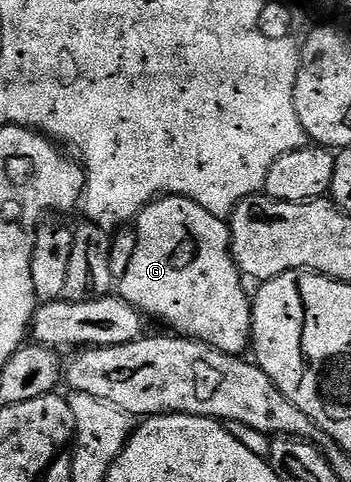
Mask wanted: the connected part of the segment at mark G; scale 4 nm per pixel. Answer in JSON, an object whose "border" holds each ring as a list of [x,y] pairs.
{"border":[[[162,196],[138,213],[134,221],[134,235],[136,245],[130,266],[126,266],[126,274],[118,280],[120,299],[145,317],[161,320],[178,335],[188,340],[201,340],[217,348],[225,357],[236,358],[247,353],[252,339],[252,300],[249,293],[248,296],[244,293],[245,281],[232,260],[225,221],[181,196]]]}

